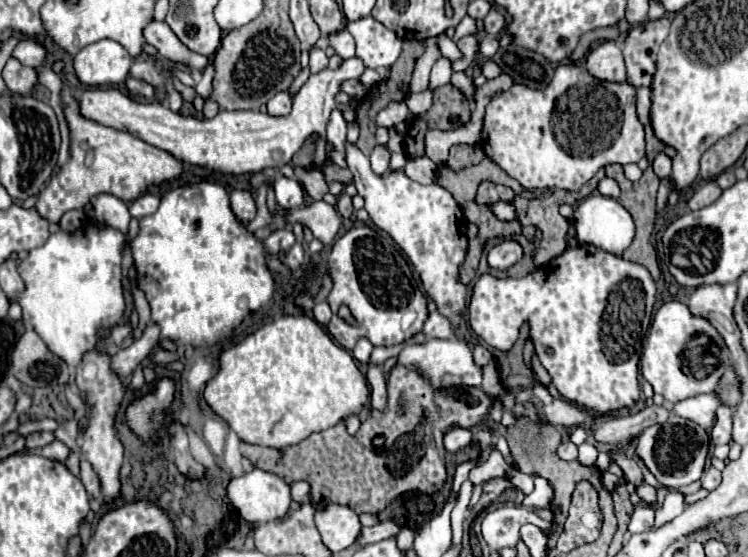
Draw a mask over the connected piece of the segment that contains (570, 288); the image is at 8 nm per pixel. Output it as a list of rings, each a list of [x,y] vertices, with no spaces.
[[[577,244],[573,248],[569,246],[563,254],[523,278],[495,278],[491,274],[483,274],[473,286],[469,324],[489,346],[507,352],[517,340],[521,324],[529,322],[529,334],[537,356],[559,394],[585,410],[595,410],[605,416],[609,412],[631,408],[641,396],[637,362],[643,350],[643,336],[651,324],[655,296],[657,284],[645,266],[623,260],[621,256],[591,244]]]

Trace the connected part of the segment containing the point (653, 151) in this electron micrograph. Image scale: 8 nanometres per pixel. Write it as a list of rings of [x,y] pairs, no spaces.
[[[643,124],[643,128],[645,128],[645,138],[647,138],[647,158],[653,160],[653,156],[657,156],[663,150],[665,144],[655,138],[655,134],[653,134],[653,130],[651,130],[649,124]]]

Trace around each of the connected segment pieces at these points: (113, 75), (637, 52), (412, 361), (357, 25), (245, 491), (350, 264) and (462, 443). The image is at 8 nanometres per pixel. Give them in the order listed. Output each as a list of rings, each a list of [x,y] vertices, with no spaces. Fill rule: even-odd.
[[[99,40],[85,46],[73,60],[77,78],[87,86],[115,86],[125,82],[133,58],[113,40]]]
[[[669,18],[647,20],[629,30],[625,38],[625,66],[627,66],[627,82],[635,88],[651,86],[655,74],[655,58],[661,42],[669,36]]]
[[[429,340],[421,346],[407,344],[397,356],[397,364],[411,366],[419,372],[423,372],[435,388],[449,388],[449,386],[481,386],[483,380],[483,368],[473,360],[473,352],[467,342],[463,340]]]
[[[373,16],[349,22],[347,30],[355,38],[357,56],[363,60],[363,64],[367,68],[389,70],[395,64],[395,60],[401,52],[403,40],[399,40],[399,36],[395,36],[395,32],[385,28]]]
[[[253,468],[247,474],[231,478],[229,486],[227,486],[227,496],[229,496],[231,504],[239,510],[241,518],[251,524],[283,518],[291,506],[291,486],[281,476],[261,470],[261,468]]]
[[[355,226],[345,236],[341,236],[329,256],[329,276],[333,266],[333,288],[329,292],[329,306],[333,318],[329,322],[329,334],[335,342],[353,350],[357,340],[363,336],[373,346],[395,346],[405,344],[415,334],[423,330],[423,324],[429,316],[427,298],[421,288],[421,280],[413,274],[409,262],[403,256],[403,250],[393,242],[393,238],[371,226]],[[341,304],[347,304],[355,316],[357,326],[343,326],[343,320],[337,316]],[[347,328],[347,336],[345,330]]]
[[[455,428],[455,430],[445,434],[443,442],[445,442],[445,448],[449,452],[457,452],[457,450],[461,450],[473,442],[473,432],[465,430],[465,428]]]

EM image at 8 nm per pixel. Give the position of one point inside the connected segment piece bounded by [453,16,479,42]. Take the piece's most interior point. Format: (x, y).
(467, 26)

